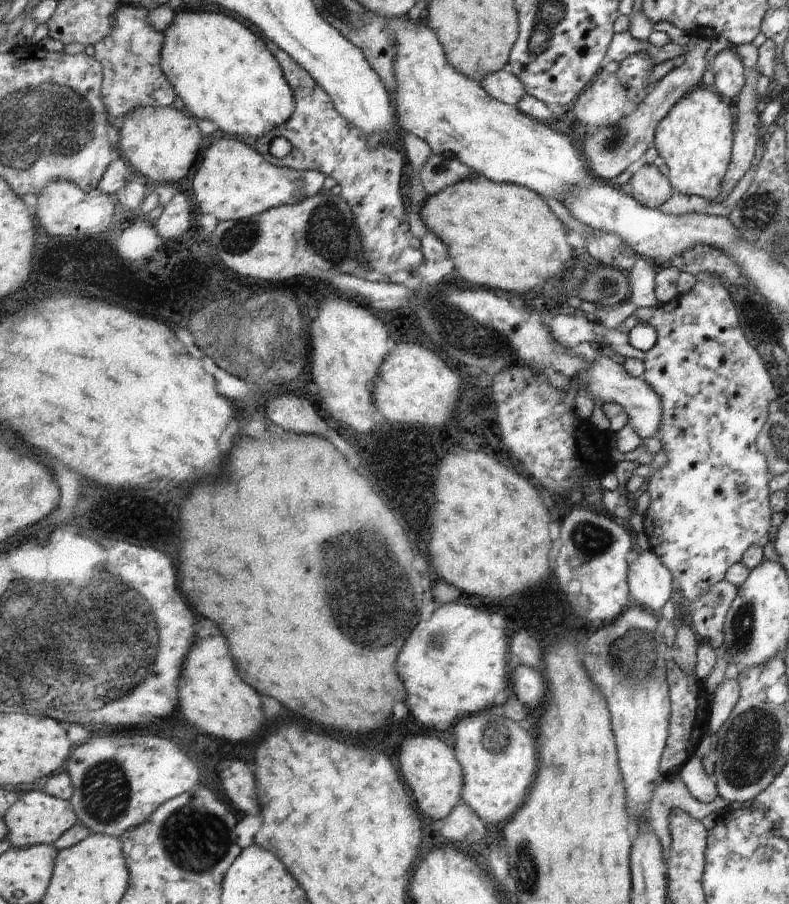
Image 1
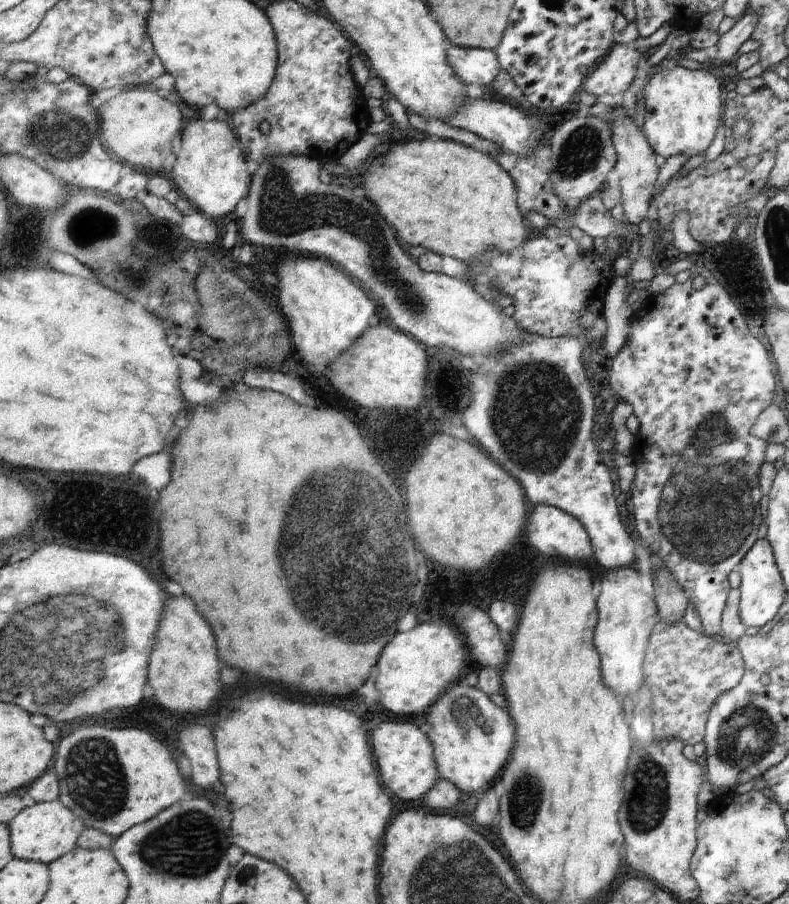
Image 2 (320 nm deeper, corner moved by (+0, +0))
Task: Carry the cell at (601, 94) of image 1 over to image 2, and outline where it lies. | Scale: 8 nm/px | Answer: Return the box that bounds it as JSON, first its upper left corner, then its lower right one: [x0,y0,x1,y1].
[584,43,642,96]

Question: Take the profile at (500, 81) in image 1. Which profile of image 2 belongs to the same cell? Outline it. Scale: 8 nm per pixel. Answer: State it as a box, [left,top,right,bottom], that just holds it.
[449,47,504,86]

